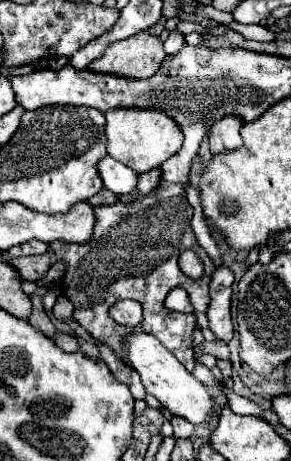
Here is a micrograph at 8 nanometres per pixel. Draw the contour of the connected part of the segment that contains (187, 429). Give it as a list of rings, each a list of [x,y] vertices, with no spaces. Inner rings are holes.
[[[173,417],[171,419],[171,425],[173,425],[173,435],[179,439],[179,437],[191,437],[193,433],[193,427],[195,425],[189,425],[187,421],[181,421],[179,417]]]

